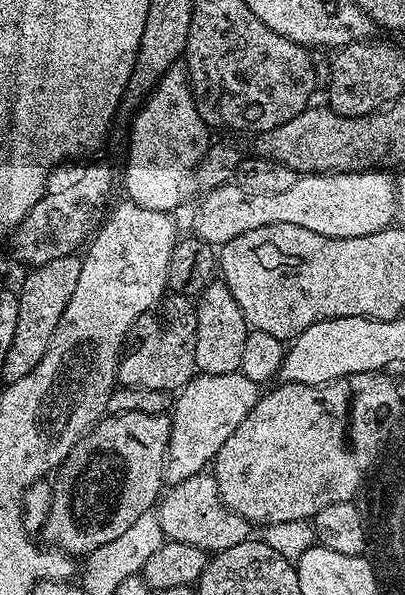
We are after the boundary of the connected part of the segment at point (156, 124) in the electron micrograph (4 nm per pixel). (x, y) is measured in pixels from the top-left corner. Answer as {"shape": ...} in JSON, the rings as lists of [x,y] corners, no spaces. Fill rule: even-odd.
{"shape":[[[173,67],[160,75],[160,82],[148,94],[144,105],[136,113],[132,121],[132,134],[128,137],[128,162],[124,165],[124,189],[127,200],[138,207],[146,207],[150,211],[162,211],[171,214],[184,201],[184,188],[188,180],[193,180],[196,166],[204,158],[210,144],[209,126],[204,124],[202,115],[198,115],[196,100],[192,97],[192,89],[188,86],[188,74],[183,68]]]}

